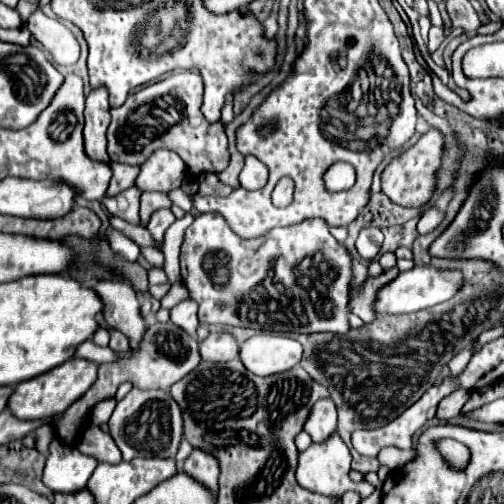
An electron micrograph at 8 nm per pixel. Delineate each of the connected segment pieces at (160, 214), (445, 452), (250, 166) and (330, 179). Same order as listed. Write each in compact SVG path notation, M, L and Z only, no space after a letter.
M155 210L151 214L151 220L147 225L147 229L157 244L162 244L164 240L165 230L175 222L175 216L171 214L171 210Z
M443 439L437 442L437 449L445 460L454 468L463 469L467 466L470 458L468 448L452 439Z
M247 156L245 166L239 174L239 182L241 188L245 190L259 190L267 184L267 168L261 162L257 162L253 156Z
M333 164L329 170L327 170L327 176L325 176L325 184L329 191L342 191L350 188L350 182L355 180L355 170L349 166L349 164Z

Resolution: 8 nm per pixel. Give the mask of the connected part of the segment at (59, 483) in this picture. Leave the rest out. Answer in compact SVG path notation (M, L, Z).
M53 436L43 482L53 492L77 492L87 486L87 480L91 478L97 464L99 462L93 456L85 456L75 446L63 444L59 436Z

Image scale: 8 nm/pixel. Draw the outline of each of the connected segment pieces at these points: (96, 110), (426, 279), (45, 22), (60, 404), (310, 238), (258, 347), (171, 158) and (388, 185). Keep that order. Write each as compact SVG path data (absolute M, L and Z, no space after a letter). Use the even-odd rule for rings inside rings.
M99 88L93 90L87 96L87 104L85 104L85 130L83 130L83 138L85 138L85 154L91 160L97 162L105 162L109 164L109 156L107 156L107 138L105 132L111 124L111 114L109 114L109 102L107 102L107 90Z
M431 264L415 266L409 272L401 272L391 284L379 290L375 312L383 316L383 314L409 314L409 312L427 310L427 308L433 308L435 304L451 300L451 296L455 296L455 292L459 292L461 286L463 286L461 270L441 270Z
M37 10L29 20L27 20L29 32L47 48L51 50L55 62L67 62L73 64L79 58L79 42L75 40L73 32L65 28L59 20L55 22L53 18L45 16L41 10Z
M71 358L65 364L53 368L37 378L17 384L15 392L11 394L11 400L7 404L7 410L13 412L21 420L43 420L43 418L61 414L93 386L93 382L97 380L97 368L99 368L97 362L83 360L83 358Z
M201 214L187 228L181 244L181 278L199 304L199 320L203 324L275 328L299 334L347 334L351 330L351 256L345 246L329 234L329 226L323 224L323 220L305 220L291 228L273 228L265 236L245 240L229 228L221 214ZM251 304L255 304L255 308L261 306L255 310L255 322L247 318Z
M259 332L245 340L239 350L245 368L257 376L287 372L299 364L301 354L301 344L281 332Z
M155 150L141 166L135 186L141 192L169 192L183 184L185 164L179 155L171 150Z
M429 130L407 152L403 152L397 160L391 160L391 163L381 174L385 196L389 196L389 200L393 200L395 204L399 204L403 208L425 206L437 188L437 172L441 168L443 148L445 148L443 134L439 130Z

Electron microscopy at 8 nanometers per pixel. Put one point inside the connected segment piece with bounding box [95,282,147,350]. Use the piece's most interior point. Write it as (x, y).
(121, 312)

